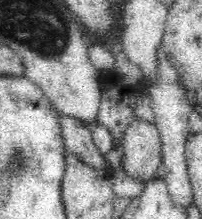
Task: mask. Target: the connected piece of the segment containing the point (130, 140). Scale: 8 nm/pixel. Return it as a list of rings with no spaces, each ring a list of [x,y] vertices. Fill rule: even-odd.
[[[135,117],[126,127],[122,167],[134,179],[154,179],[157,167],[163,162],[162,138],[154,123]]]

